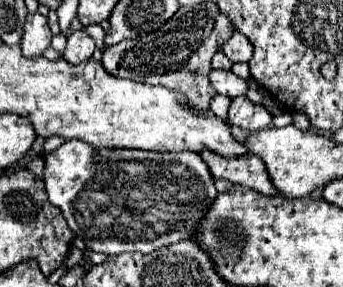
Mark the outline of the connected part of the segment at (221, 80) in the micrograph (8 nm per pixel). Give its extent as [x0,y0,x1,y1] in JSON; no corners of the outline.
[211,70,249,98]

